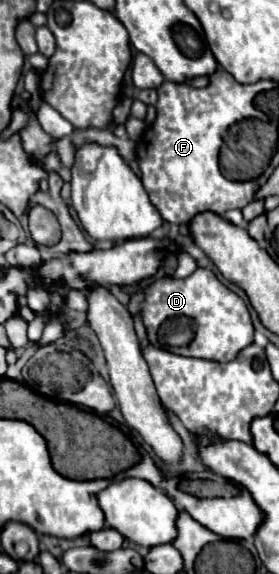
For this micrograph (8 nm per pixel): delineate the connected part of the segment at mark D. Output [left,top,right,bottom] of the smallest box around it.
[127,268,253,362]

